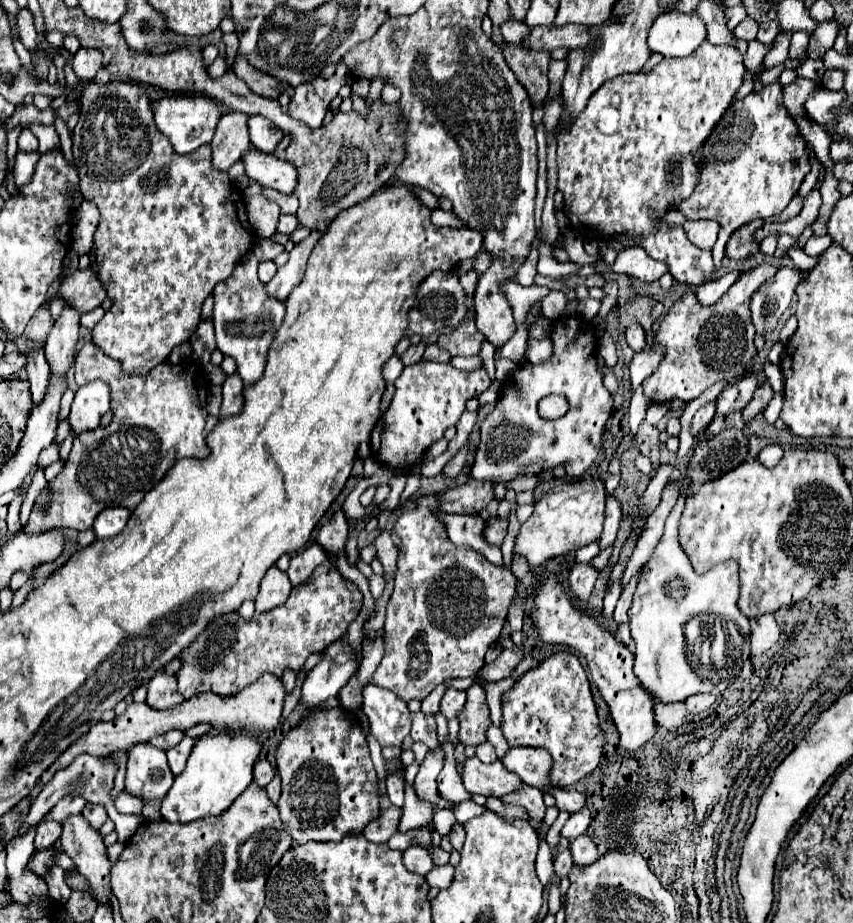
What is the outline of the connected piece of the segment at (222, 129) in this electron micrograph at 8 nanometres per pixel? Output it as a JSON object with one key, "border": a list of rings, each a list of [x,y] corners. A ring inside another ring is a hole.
{"border":[[[236,111],[220,117],[212,139],[212,167],[228,171],[250,149],[246,119],[248,115]]]}

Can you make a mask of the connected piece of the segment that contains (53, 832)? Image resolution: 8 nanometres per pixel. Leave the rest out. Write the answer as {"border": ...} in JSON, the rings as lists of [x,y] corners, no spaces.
{"border":[[[42,821],[38,825],[38,833],[36,833],[36,849],[50,849],[56,845],[56,841],[60,839],[60,833],[62,833],[62,825],[56,823],[56,821]]]}

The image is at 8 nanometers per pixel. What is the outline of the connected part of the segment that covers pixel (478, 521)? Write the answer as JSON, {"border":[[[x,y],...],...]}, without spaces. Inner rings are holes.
{"border":[[[474,513],[474,515],[438,515],[446,529],[448,537],[454,545],[464,545],[480,551],[488,561],[494,561],[496,565],[502,565],[502,551],[498,545],[492,545],[484,537],[486,521]]]}

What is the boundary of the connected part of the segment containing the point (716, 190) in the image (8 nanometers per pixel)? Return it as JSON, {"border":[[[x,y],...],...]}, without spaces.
{"border":[[[778,83],[734,101],[720,119],[720,125],[712,129],[708,141],[700,147],[700,157],[704,165],[700,165],[700,181],[694,193],[680,201],[680,205],[672,205],[672,209],[680,211],[686,219],[718,221],[720,233],[712,249],[717,271],[726,255],[730,235],[752,219],[778,215],[790,203],[792,195],[798,193],[804,175],[810,171],[810,161],[806,139],[784,109],[782,87]]]}

